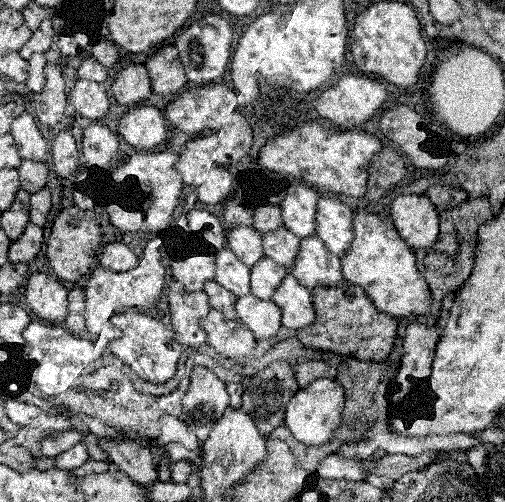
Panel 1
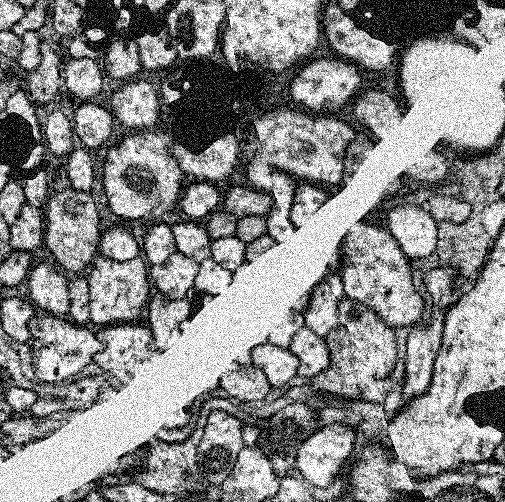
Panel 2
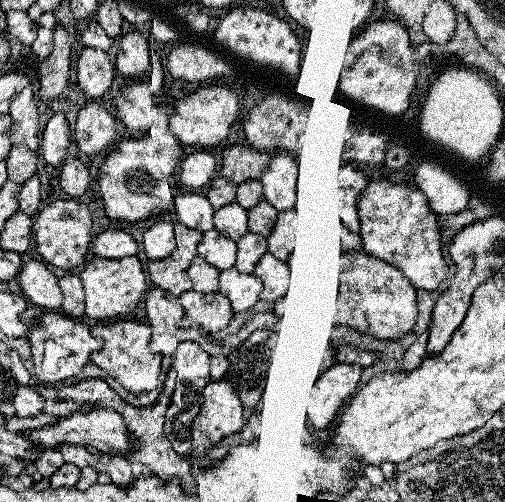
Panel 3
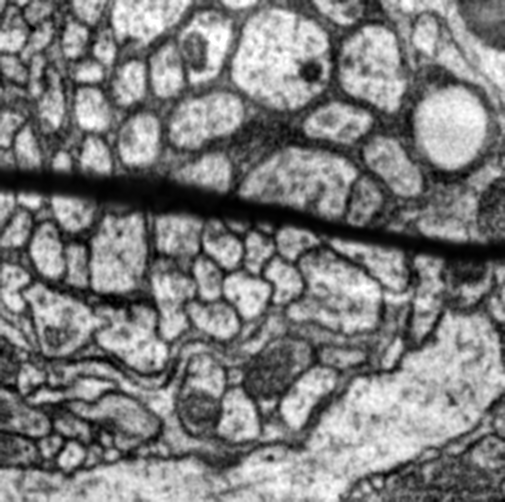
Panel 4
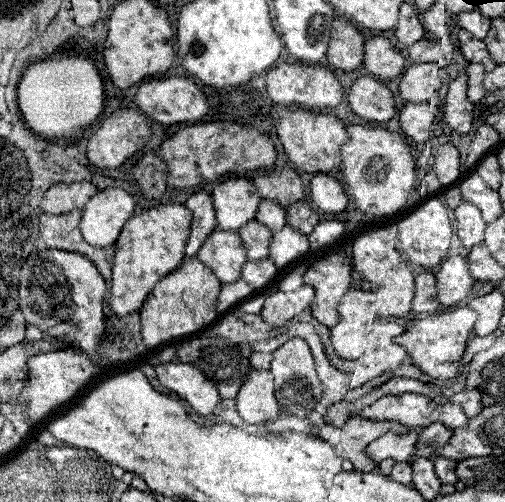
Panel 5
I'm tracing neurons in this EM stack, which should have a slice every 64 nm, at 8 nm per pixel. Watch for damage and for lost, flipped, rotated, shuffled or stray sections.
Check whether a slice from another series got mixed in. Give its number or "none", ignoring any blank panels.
none

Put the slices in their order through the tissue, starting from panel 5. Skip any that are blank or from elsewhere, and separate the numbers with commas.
5, 4, 3, 2, 1

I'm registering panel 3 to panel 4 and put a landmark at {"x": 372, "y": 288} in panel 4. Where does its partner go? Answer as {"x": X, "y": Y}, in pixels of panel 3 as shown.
{"x": 403, "y": 285}

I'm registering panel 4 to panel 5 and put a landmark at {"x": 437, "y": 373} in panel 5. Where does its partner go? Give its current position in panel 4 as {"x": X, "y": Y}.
{"x": 60, "y": 351}

